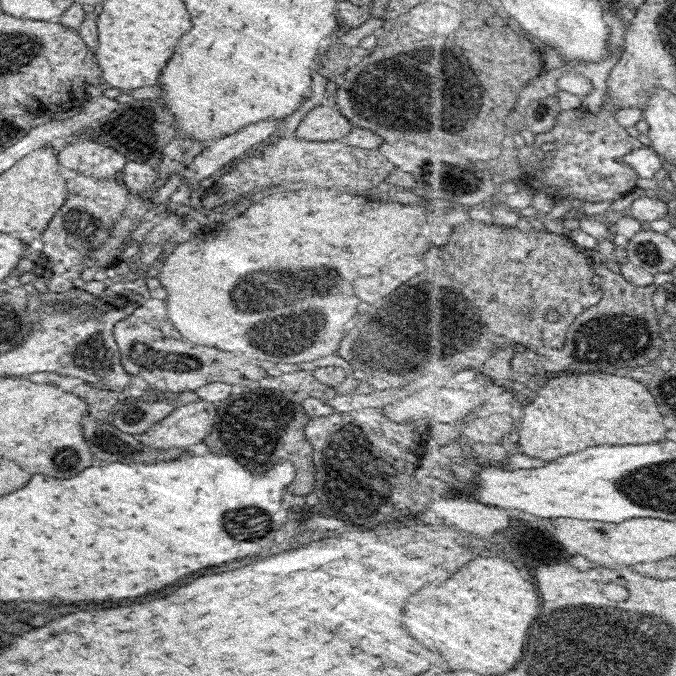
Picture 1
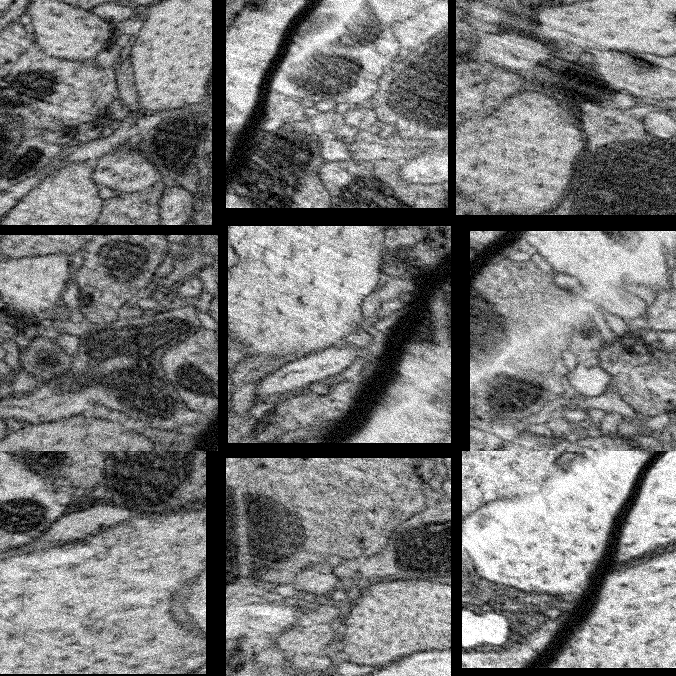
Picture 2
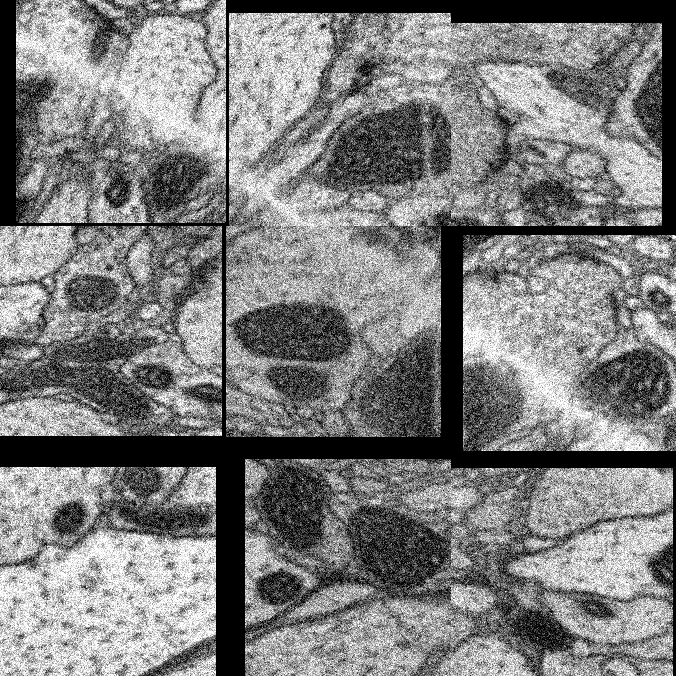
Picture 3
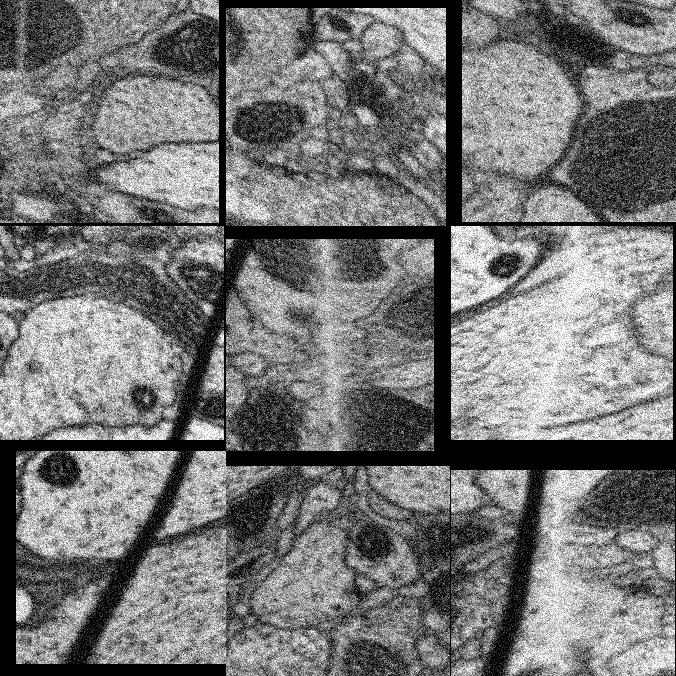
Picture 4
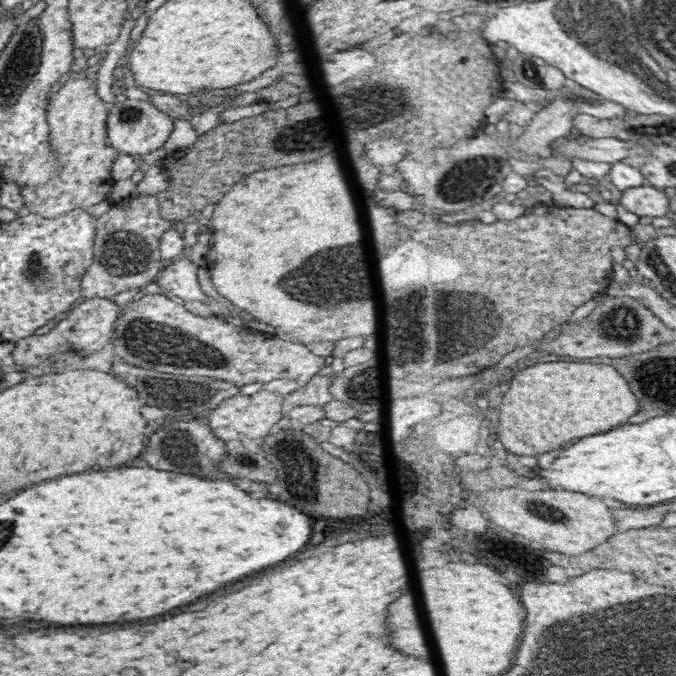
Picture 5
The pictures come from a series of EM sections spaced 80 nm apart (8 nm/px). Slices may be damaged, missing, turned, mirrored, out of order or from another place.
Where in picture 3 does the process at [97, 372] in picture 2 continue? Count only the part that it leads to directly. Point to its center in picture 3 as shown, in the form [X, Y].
[81, 368]

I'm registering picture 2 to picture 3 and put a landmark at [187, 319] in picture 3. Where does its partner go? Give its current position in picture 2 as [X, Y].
[236, 46]

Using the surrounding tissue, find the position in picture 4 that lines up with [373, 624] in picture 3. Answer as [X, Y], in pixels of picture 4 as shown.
[599, 259]

